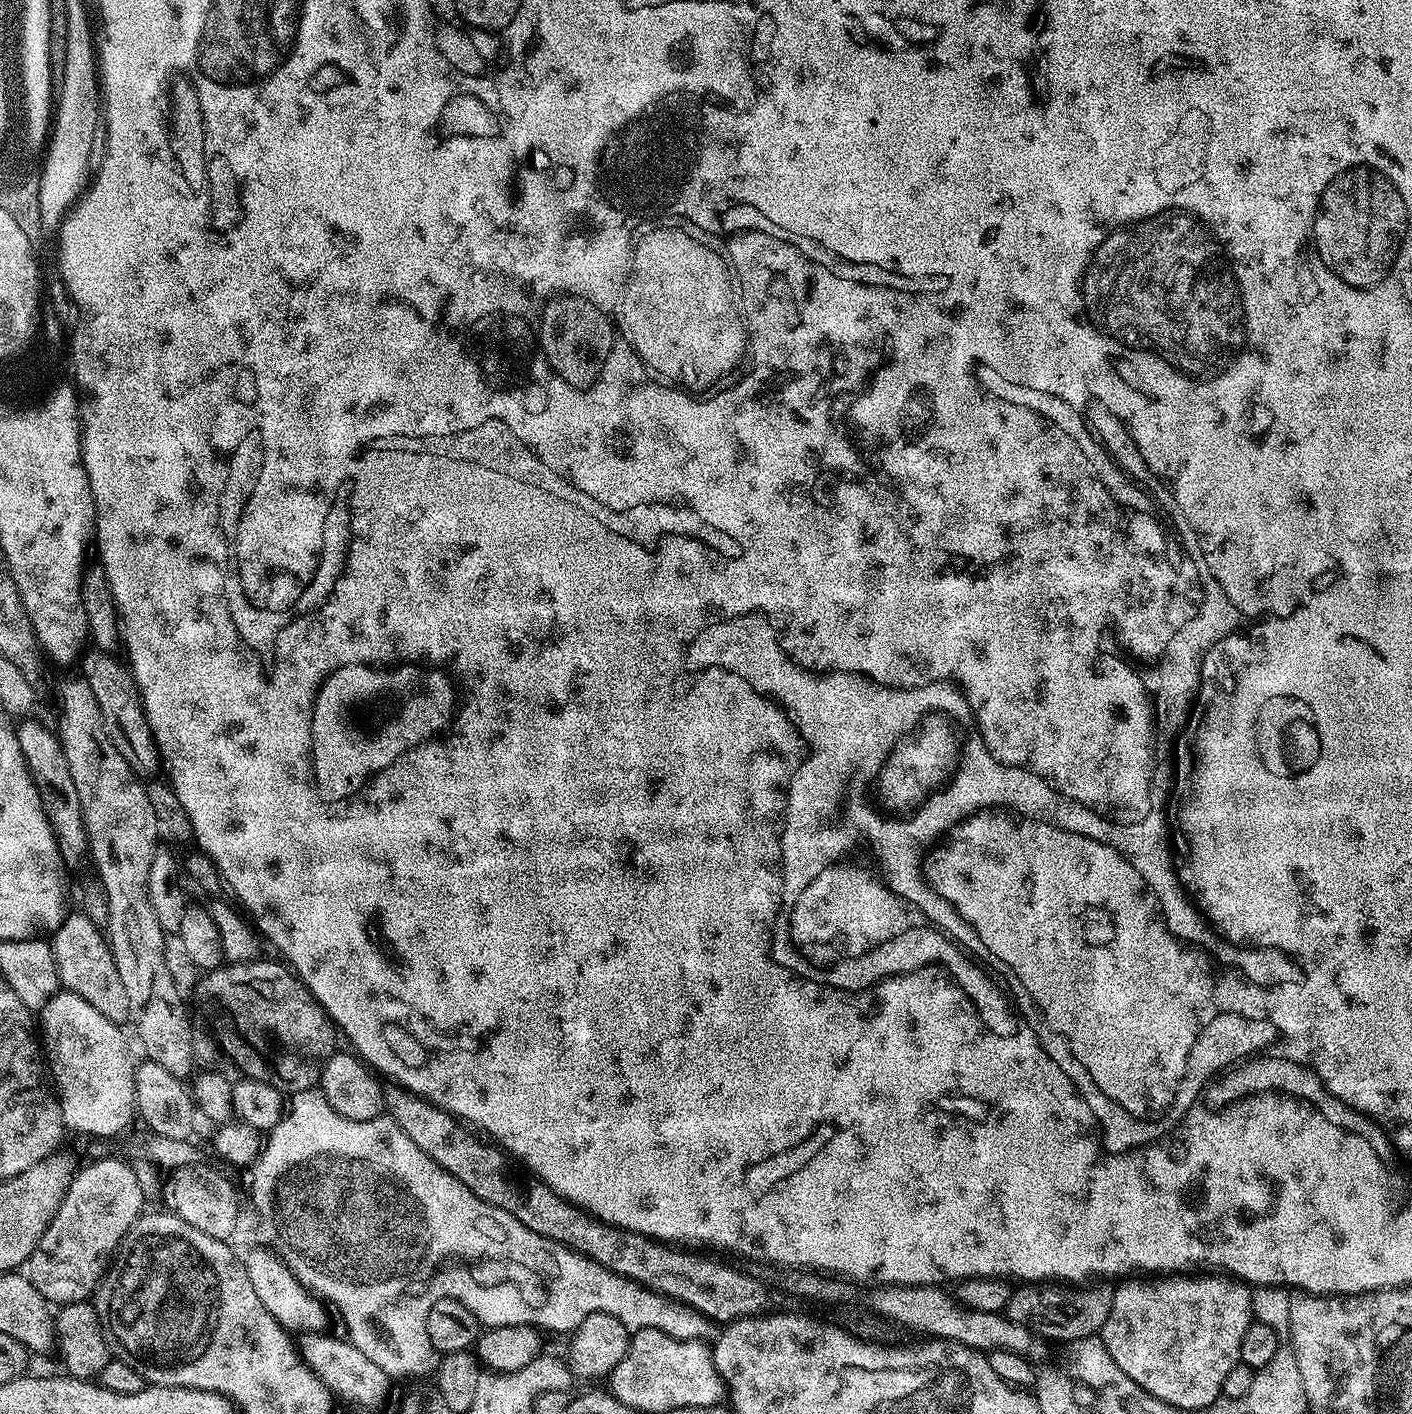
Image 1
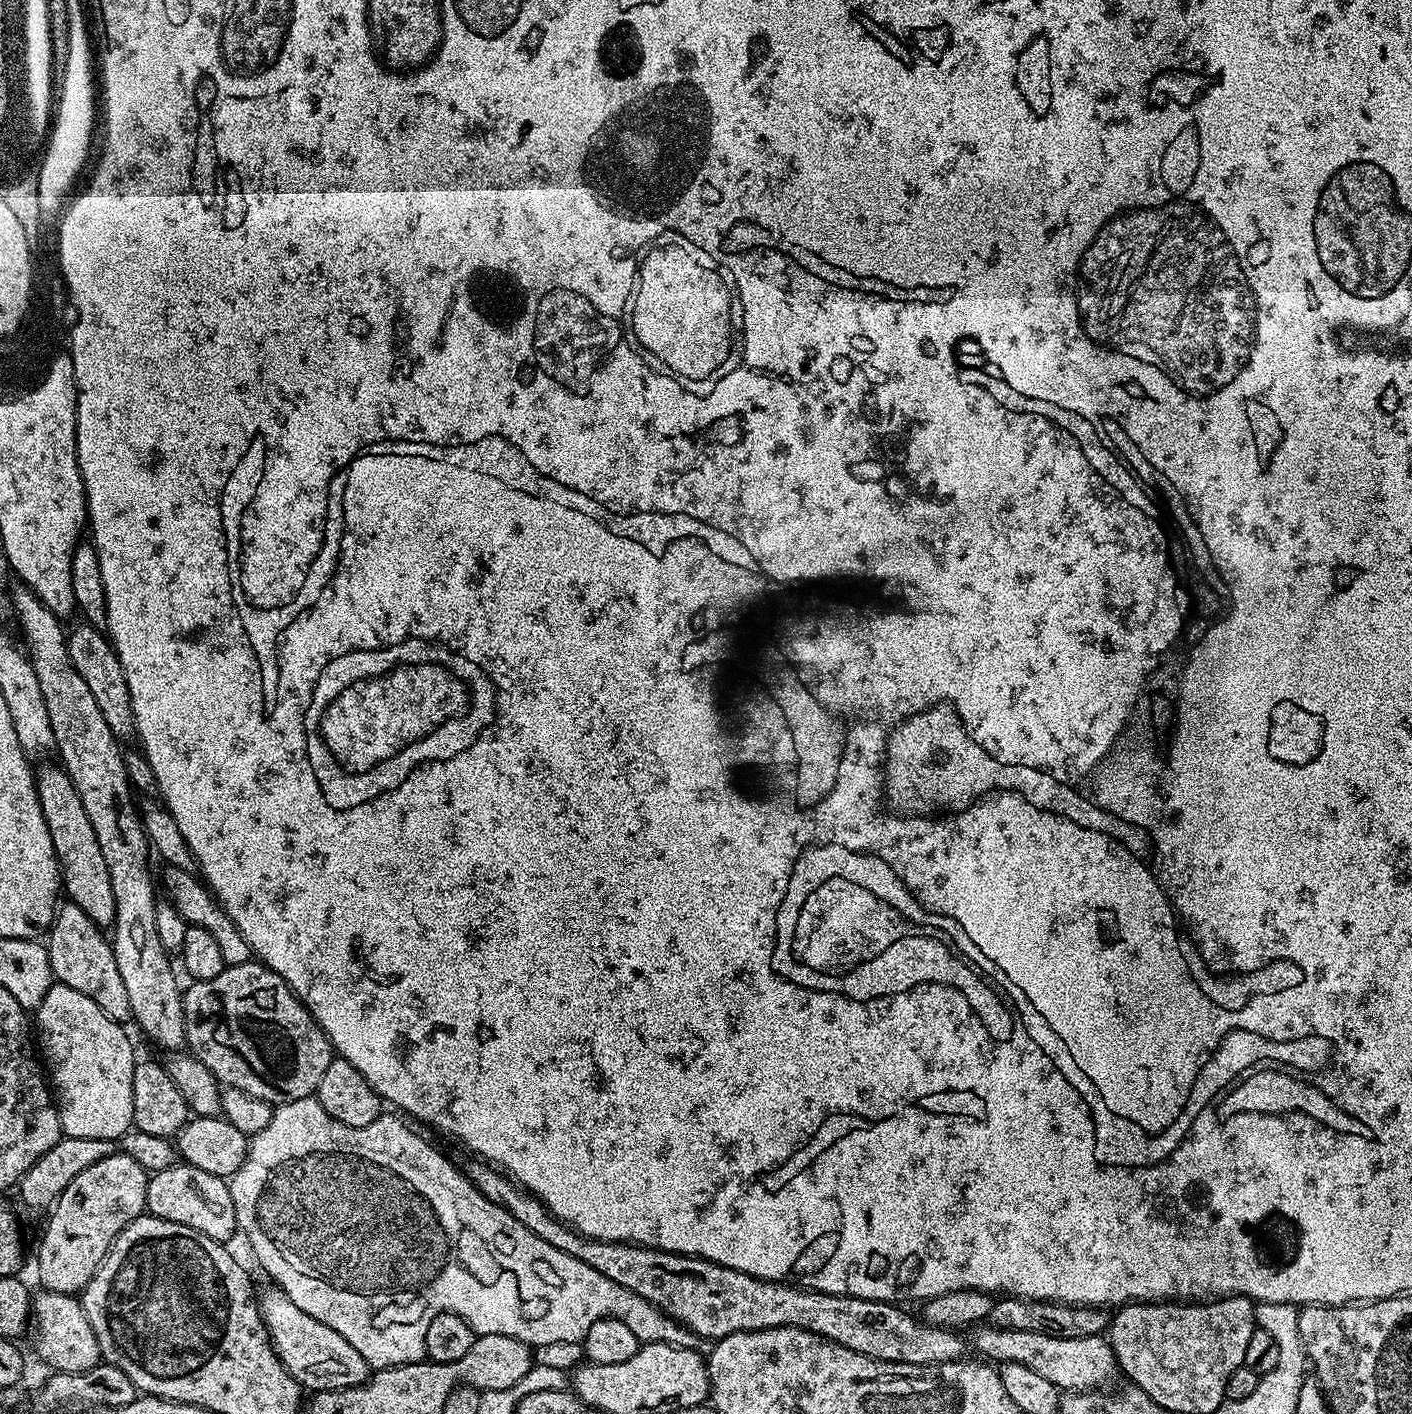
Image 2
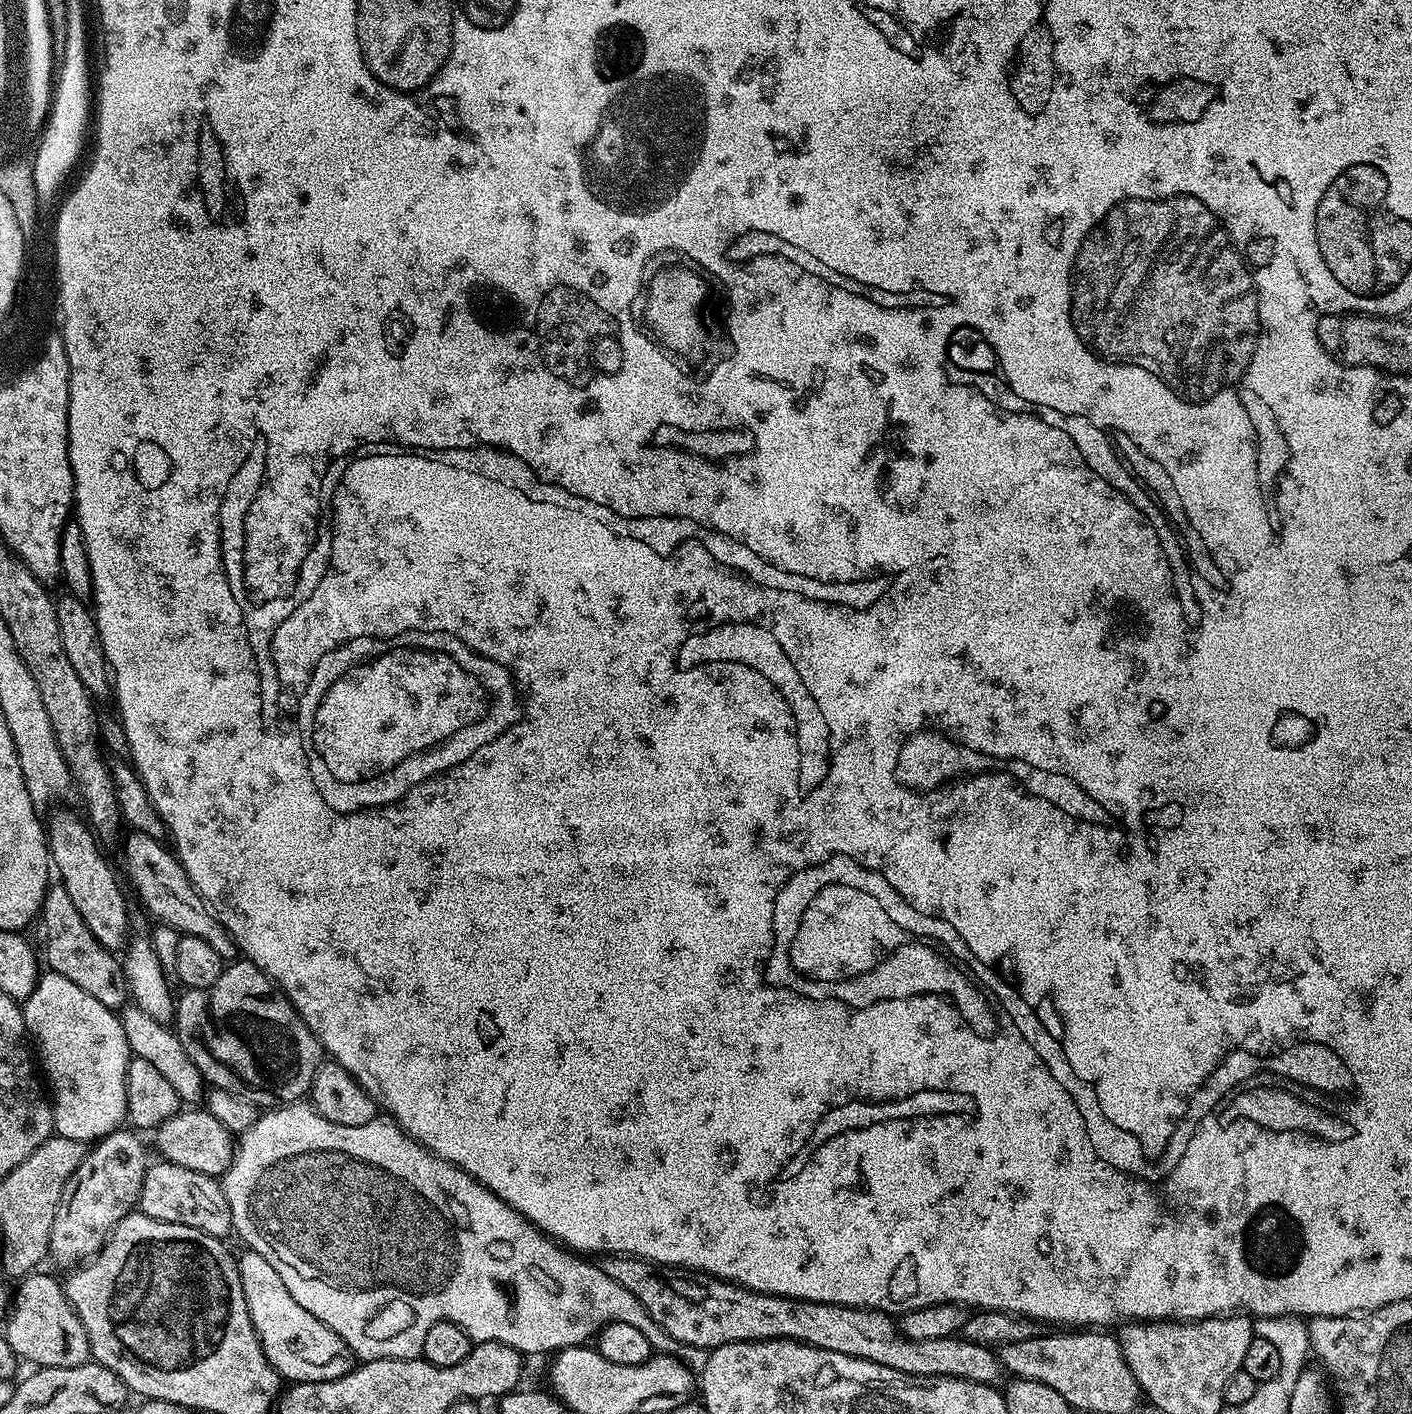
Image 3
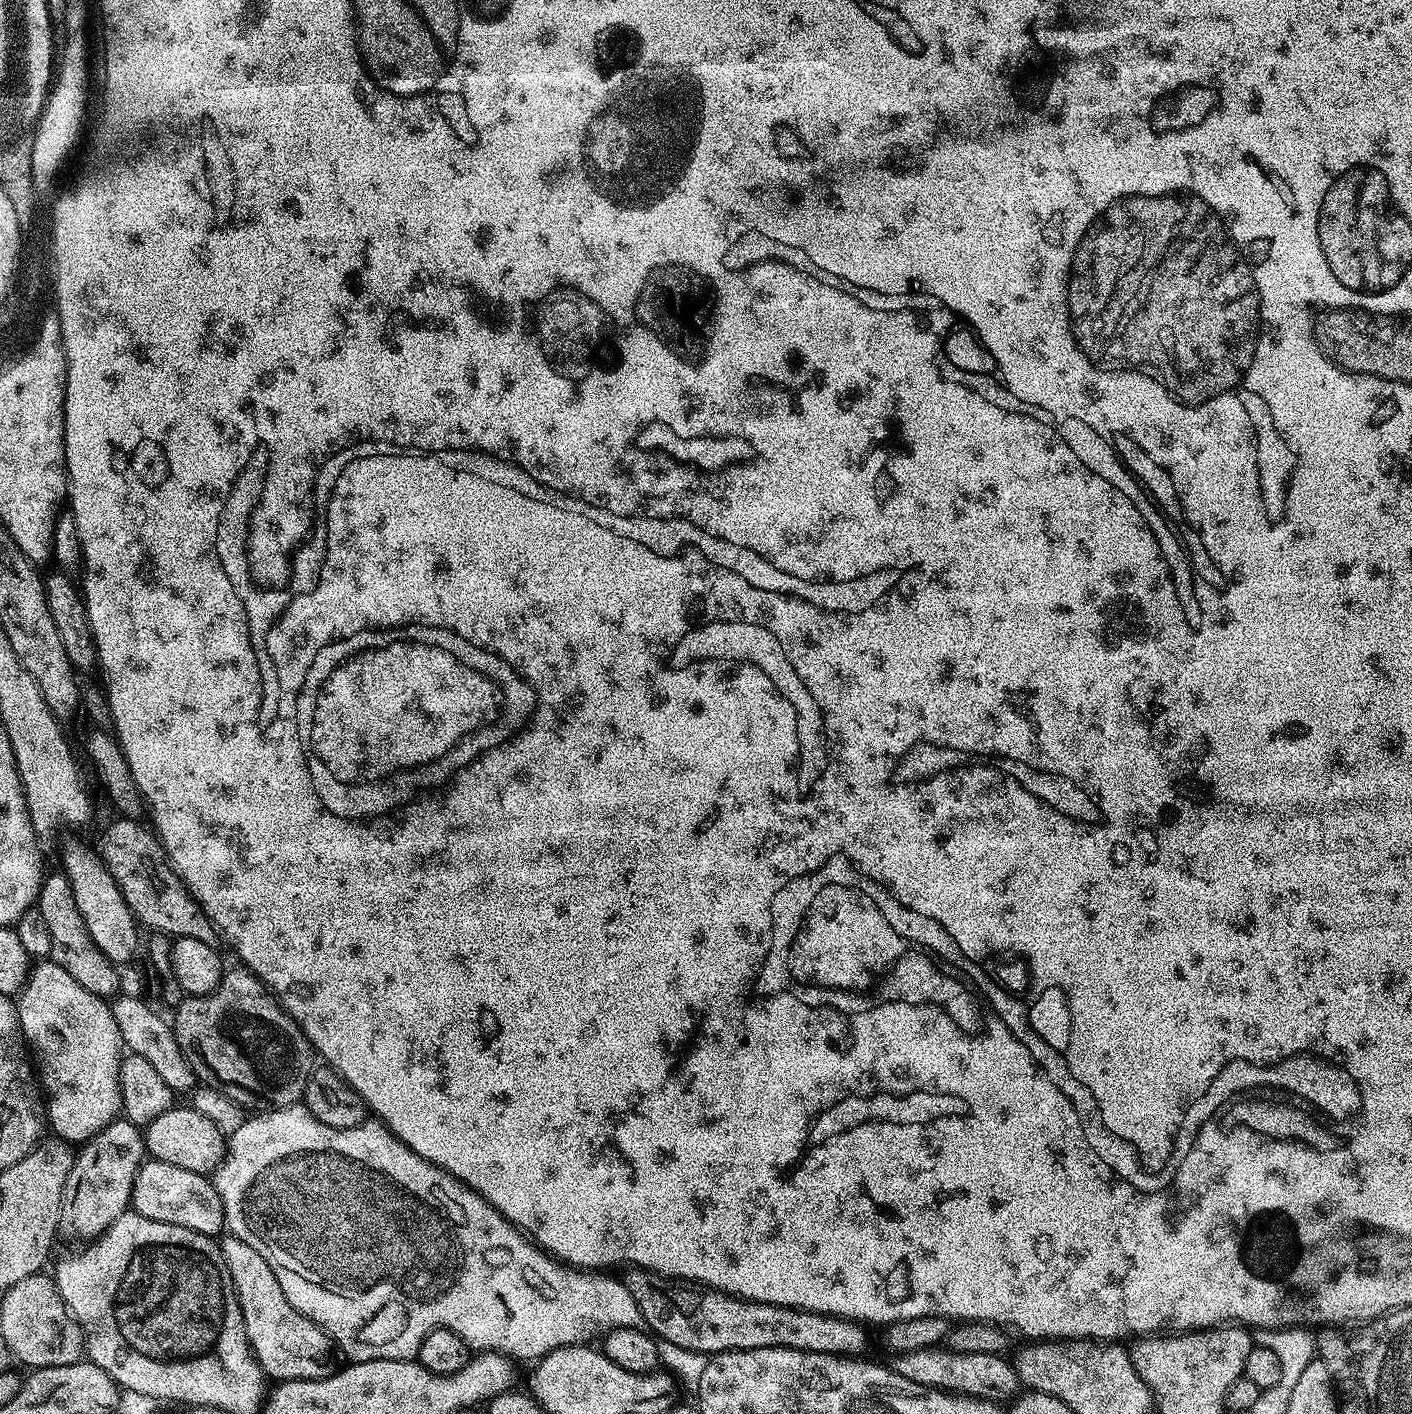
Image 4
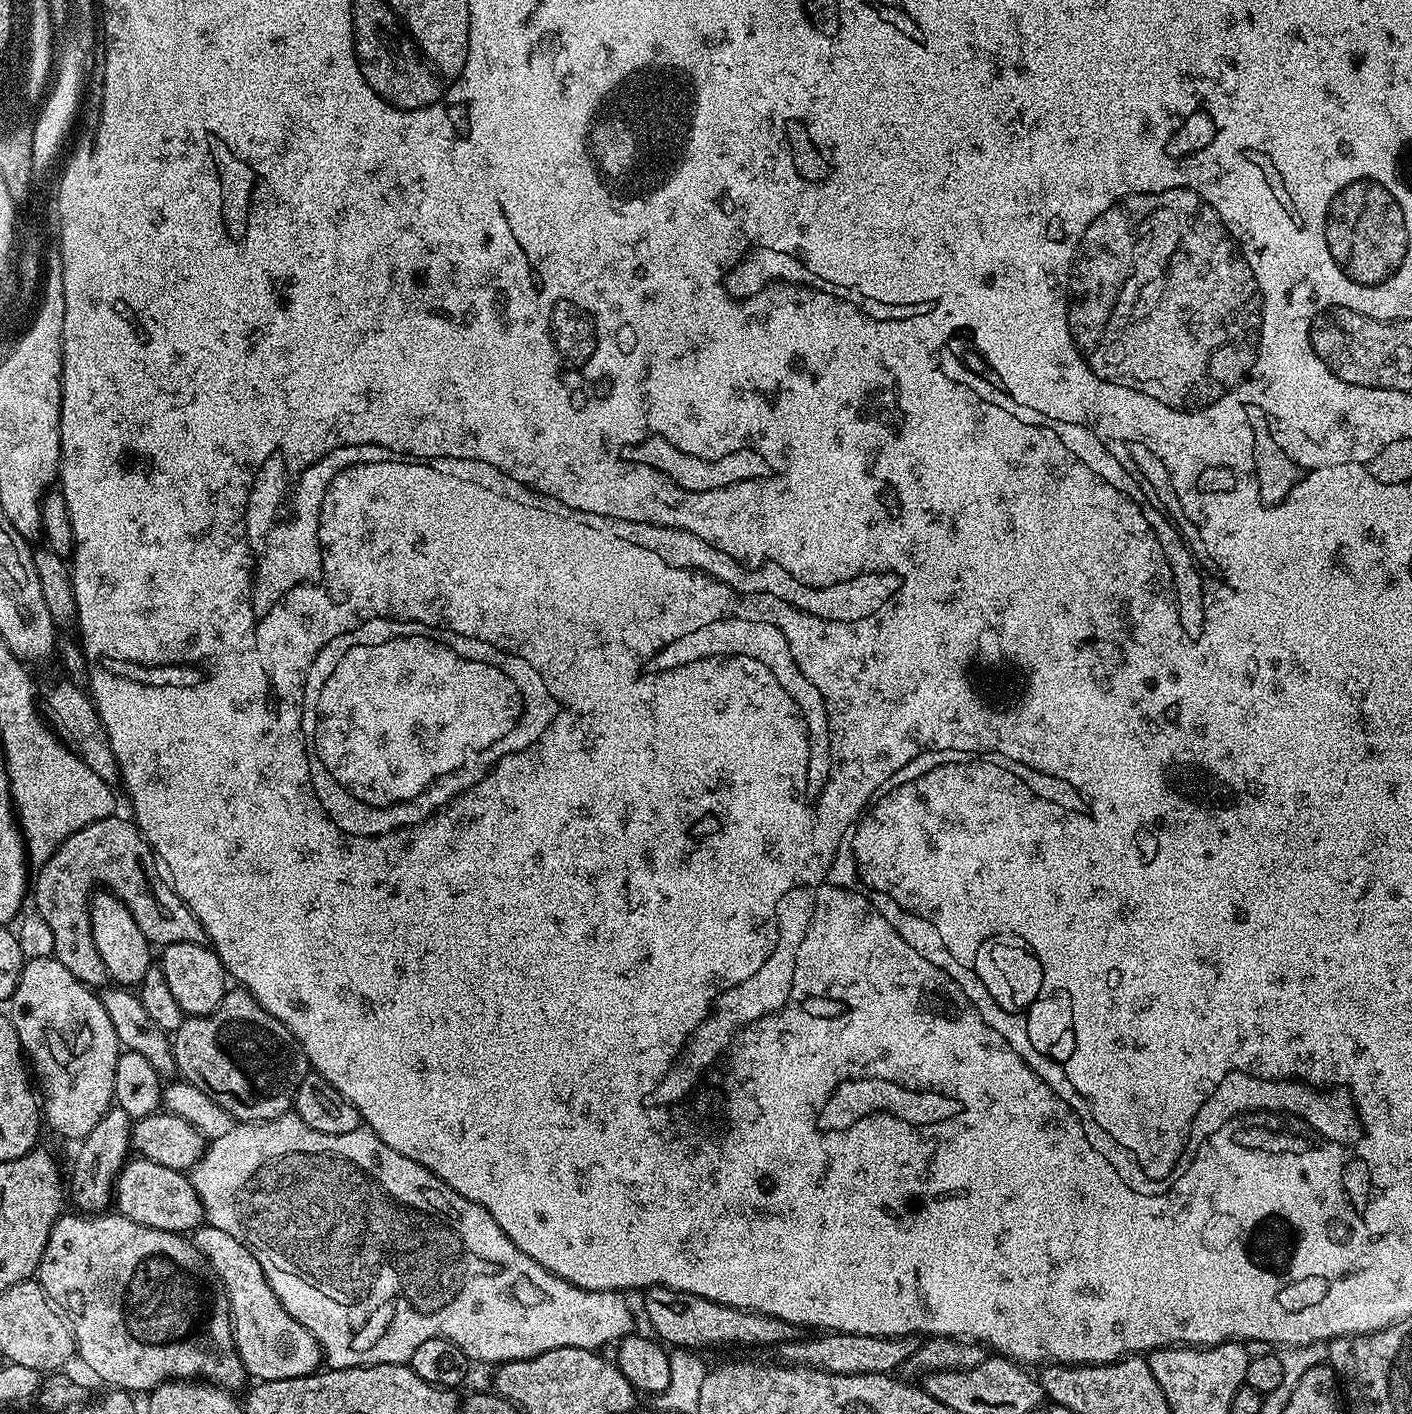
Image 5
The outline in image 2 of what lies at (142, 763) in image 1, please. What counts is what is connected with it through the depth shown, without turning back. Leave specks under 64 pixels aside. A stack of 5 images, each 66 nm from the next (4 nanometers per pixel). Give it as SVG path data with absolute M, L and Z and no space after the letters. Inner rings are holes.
M79 622L66 632L68 653L74 670L78 670L79 676L85 680L86 686L90 686L90 694L94 694L94 702L98 702L98 710L102 710L102 718L106 718L106 726L116 735L117 741L135 733L136 723L130 706L130 690L126 686L126 674L120 665L120 659L116 657L116 650L112 647L112 641L101 629L93 624Z

